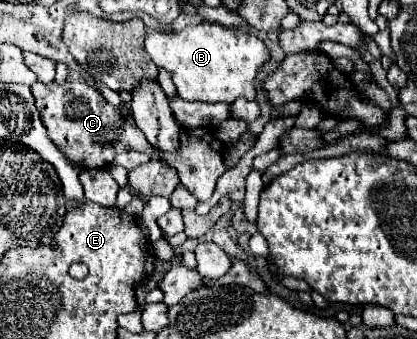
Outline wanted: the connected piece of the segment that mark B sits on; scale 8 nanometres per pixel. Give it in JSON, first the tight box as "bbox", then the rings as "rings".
{"bbox":[145,23,269,103],"rings":[[[199,23],[185,27],[177,33],[147,31],[145,51],[165,69],[183,101],[205,101],[205,103],[233,103],[237,97],[255,99],[253,79],[257,69],[269,59],[269,51],[255,35],[233,31],[217,23]]]}

